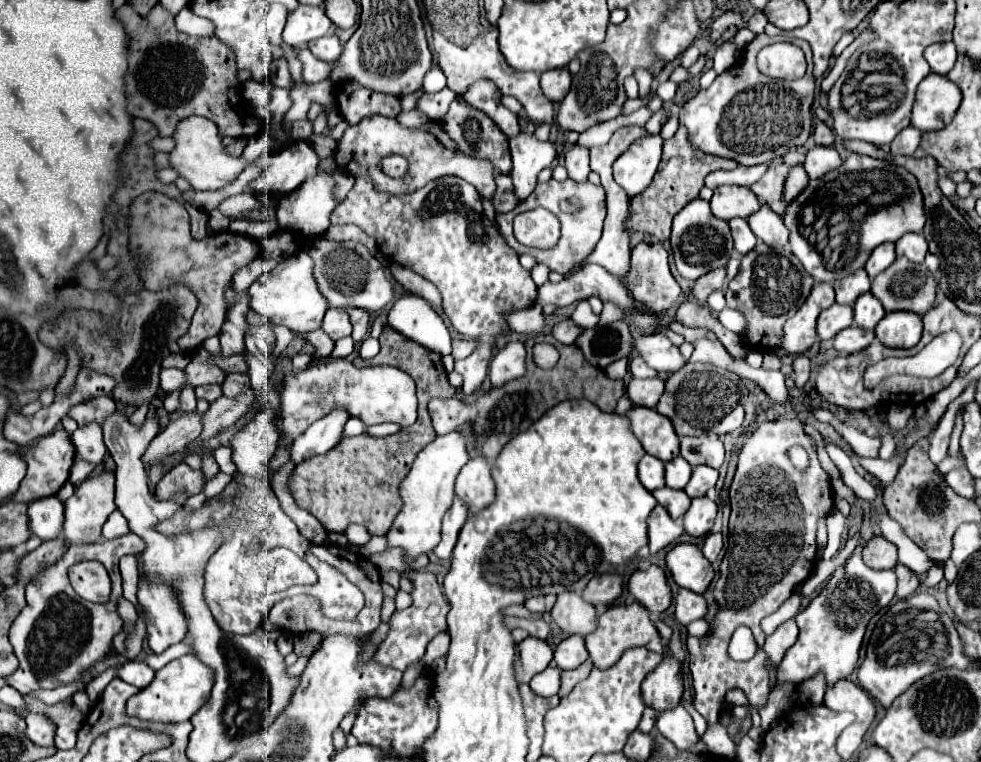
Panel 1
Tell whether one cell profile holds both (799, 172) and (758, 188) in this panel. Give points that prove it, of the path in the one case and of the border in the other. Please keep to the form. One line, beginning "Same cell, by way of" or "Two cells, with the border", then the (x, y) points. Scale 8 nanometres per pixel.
Two cells, with the border (785, 202), (783, 199), (783, 189), (786, 178), (789, 176), (789, 171), (791, 170), (791, 167)

